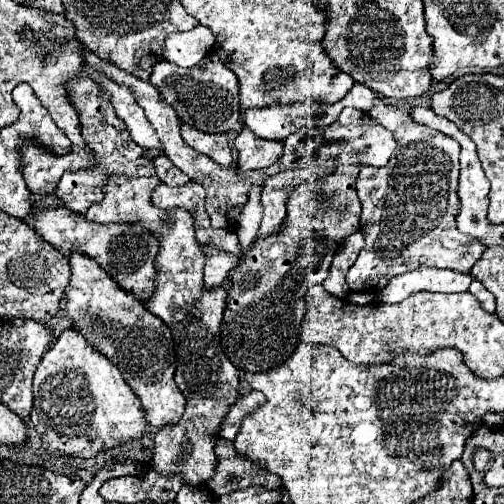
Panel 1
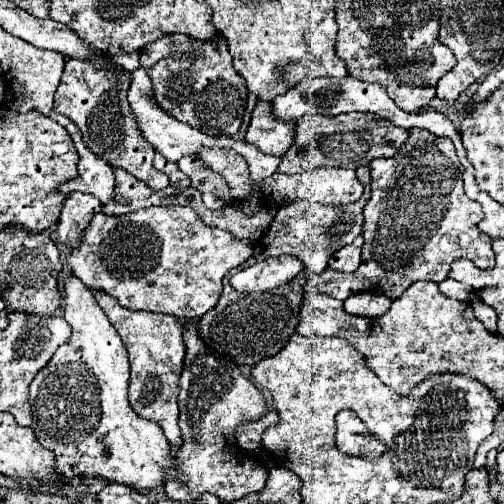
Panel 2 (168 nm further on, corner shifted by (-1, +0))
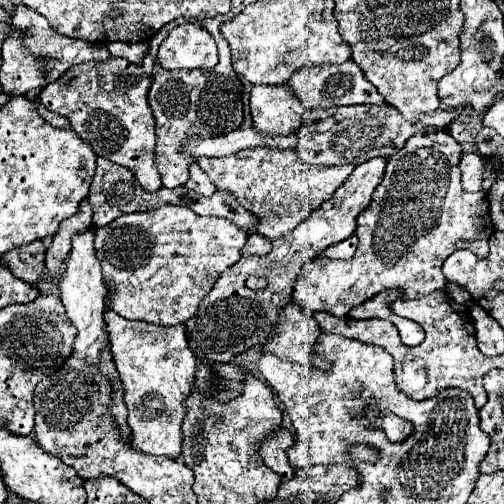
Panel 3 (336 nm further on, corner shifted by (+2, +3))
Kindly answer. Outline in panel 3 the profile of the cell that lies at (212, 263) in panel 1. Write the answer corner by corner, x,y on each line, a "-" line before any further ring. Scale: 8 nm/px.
163,205
149,213
129,213
117,217
111,225
99,227
95,237
97,259
103,265
103,277
115,285
115,295
109,307
125,319
145,321
153,325
181,325
197,313
201,299
213,289
219,275
241,259
241,247
247,233
235,223
221,217
201,217
189,207

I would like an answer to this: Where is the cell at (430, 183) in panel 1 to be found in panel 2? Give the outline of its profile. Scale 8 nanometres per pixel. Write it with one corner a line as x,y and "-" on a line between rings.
412,128
412,130
410,130
408,140
404,142
404,146
400,148
400,152
398,152
394,158
376,158
376,160
372,160
370,162
372,196
370,196
370,200
368,200
366,206
364,206
364,232
362,232
362,236
364,236
364,248
362,248
362,264
360,264
360,268
358,268
356,272
352,272
352,274
340,274
340,272
334,272
334,270
330,270
330,267
328,267
322,274
312,276
312,278
308,280
308,284
306,284
306,298
308,298
308,294
316,294
316,290
322,292
322,294
328,294
328,296
332,296
332,298
338,298
338,300
346,300
348,296
358,294
358,292
374,292
374,294
384,294
384,296
388,296
388,298
400,298
400,294
402,294
412,282
416,282
416,280
442,282
442,280
448,276
452,264
454,264
456,260
460,260
460,258
470,258
478,268
490,270
490,268
494,266
492,240
490,240
486,234
480,234
480,230
478,230
478,222
482,220
482,210
480,210
480,204
478,204
478,202
470,200
470,198
464,194
462,172
464,172
464,168
460,166
460,160
458,160
458,156
456,156
456,148
454,148
454,144
450,142
450,138
438,138
438,136
434,136
432,132
420,130
420,128

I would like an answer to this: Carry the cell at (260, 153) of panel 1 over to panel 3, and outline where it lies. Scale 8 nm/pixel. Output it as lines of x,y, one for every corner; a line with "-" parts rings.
253,85
251,115
253,127
261,133
289,135
301,127
305,103
289,89
289,85

